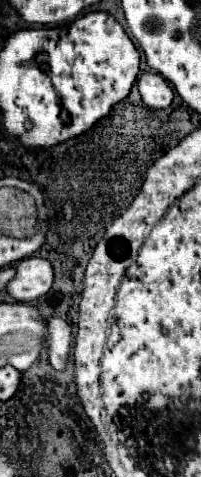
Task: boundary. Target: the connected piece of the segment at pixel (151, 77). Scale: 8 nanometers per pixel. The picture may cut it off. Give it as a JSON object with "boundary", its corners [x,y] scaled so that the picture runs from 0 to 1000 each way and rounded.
{"boundary":[[[776,151],[706,155],[687,164],[687,189],[706,197],[716,218],[746,226],[826,226],[866,205],[846,176]]]}

